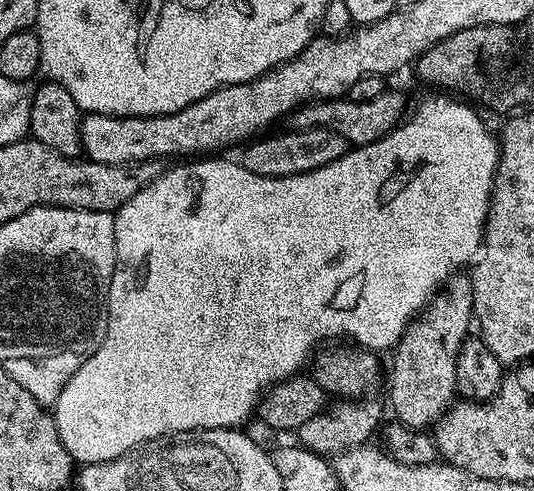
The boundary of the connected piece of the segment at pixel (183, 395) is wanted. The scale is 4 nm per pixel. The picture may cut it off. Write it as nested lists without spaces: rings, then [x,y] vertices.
[[[448,94],[432,95],[436,96],[426,97],[413,110],[412,117],[410,112],[407,119],[382,139],[353,147],[318,170],[270,178],[250,174],[250,170],[243,168],[235,159],[196,158],[191,162],[177,163],[180,165],[169,172],[168,169],[161,171],[159,178],[151,180],[142,190],[138,190],[138,194],[134,194],[134,198],[130,198],[130,202],[116,209],[116,269],[108,287],[106,338],[94,355],[73,374],[70,382],[66,382],[54,405],[58,438],[62,438],[62,446],[66,446],[77,465],[117,460],[131,448],[175,432],[193,432],[203,428],[239,429],[243,425],[240,423],[251,412],[253,415],[257,411],[262,397],[272,385],[297,375],[303,369],[300,367],[304,363],[307,365],[313,353],[321,347],[319,344],[323,340],[336,342],[339,336],[345,336],[348,339],[345,341],[377,354],[383,353],[383,348],[395,349],[410,321],[424,311],[428,301],[444,287],[448,277],[463,269],[460,268],[463,264],[471,265],[477,259],[480,245],[484,242],[488,203],[492,201],[492,179],[496,177],[496,163],[500,161],[497,137],[488,133],[483,118],[471,108],[471,103],[459,104],[456,101],[459,99]]]

